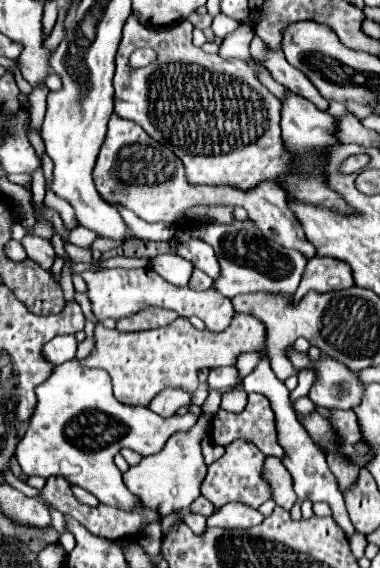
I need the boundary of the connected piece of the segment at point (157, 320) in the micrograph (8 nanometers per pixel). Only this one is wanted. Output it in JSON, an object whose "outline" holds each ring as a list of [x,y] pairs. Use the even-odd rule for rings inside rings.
{"outline":[[[147,308],[131,318],[119,320],[117,330],[119,332],[139,332],[139,330],[151,330],[151,328],[161,328],[171,324],[177,318],[175,312],[171,310],[161,310],[161,308]]]}

